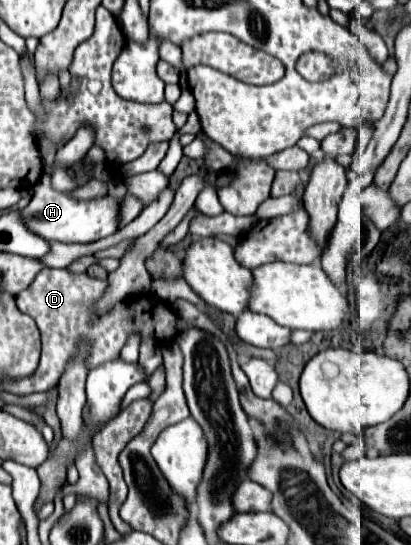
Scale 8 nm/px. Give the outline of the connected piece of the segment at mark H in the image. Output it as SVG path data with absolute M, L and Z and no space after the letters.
M43 176L39 180L39 184L35 186L33 198L25 208L17 208L17 212L21 214L25 226L37 234L39 238L51 242L79 242L79 244L87 244L87 242L95 242L101 240L109 234L115 234L117 230L117 218L119 218L119 202L117 198L105 196L105 198L97 198L97 200L75 200L65 192L57 192L51 188L51 180L47 176Z

